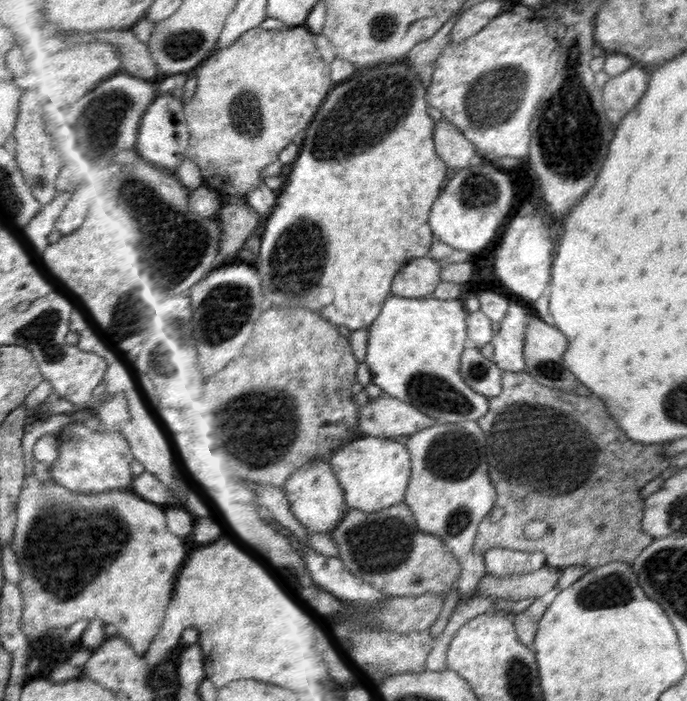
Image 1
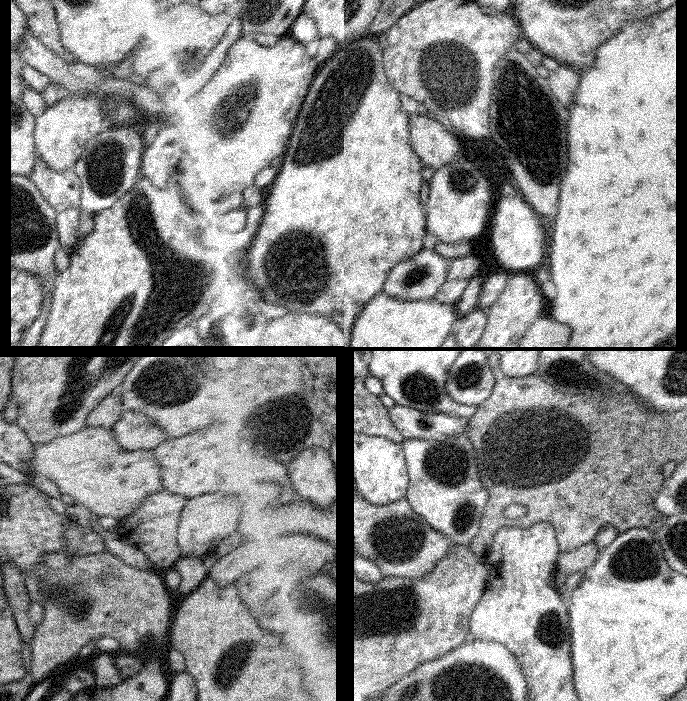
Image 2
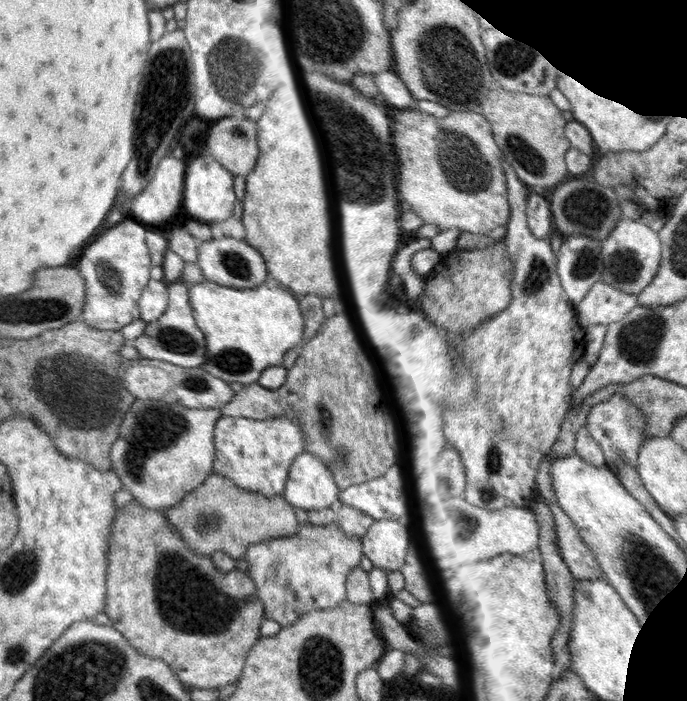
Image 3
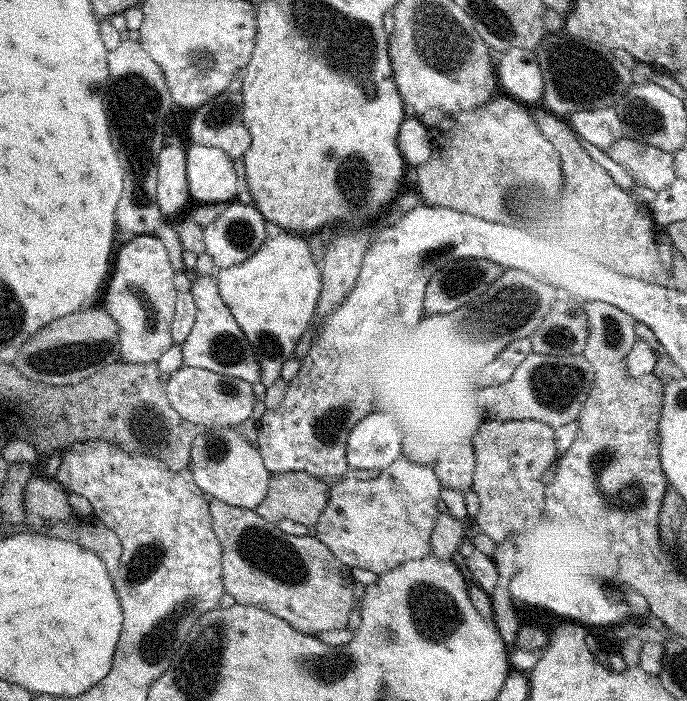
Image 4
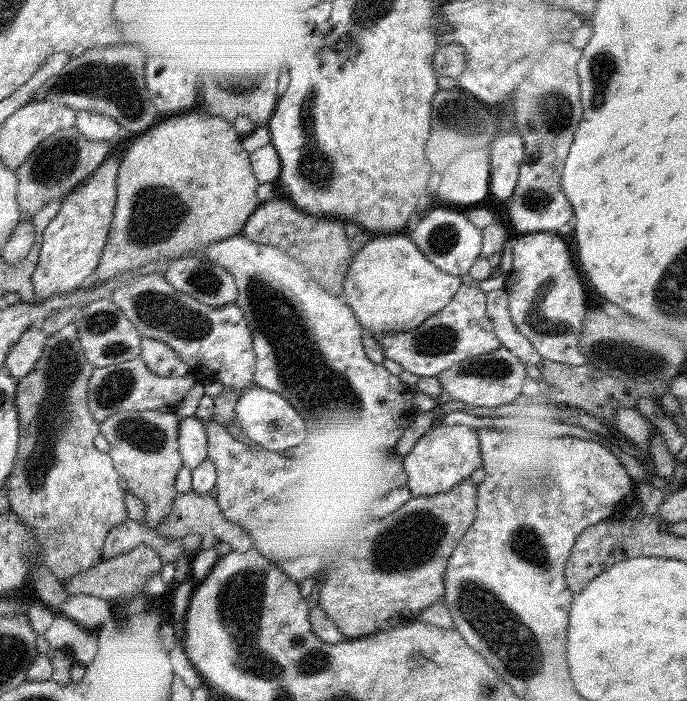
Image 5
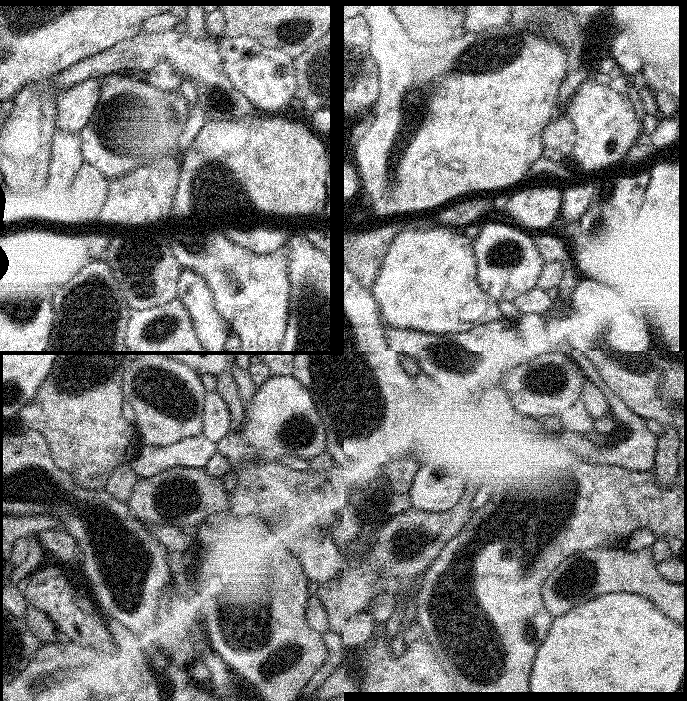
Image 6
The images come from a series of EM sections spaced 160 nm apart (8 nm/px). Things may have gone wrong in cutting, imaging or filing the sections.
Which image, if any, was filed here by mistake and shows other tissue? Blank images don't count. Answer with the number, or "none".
none

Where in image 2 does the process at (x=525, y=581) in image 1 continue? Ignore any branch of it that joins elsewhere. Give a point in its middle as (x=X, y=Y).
(x=580, y=560)

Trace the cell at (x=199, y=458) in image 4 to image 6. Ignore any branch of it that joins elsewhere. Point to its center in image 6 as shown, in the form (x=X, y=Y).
(x=439, y=485)

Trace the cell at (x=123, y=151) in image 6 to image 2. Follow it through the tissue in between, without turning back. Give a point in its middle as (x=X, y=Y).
(x=63, y=189)

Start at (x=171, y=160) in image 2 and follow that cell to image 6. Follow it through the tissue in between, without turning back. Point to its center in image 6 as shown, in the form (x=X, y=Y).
(x=268, y=77)

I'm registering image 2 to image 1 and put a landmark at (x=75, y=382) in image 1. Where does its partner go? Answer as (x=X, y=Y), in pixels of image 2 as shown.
(x=36, y=470)

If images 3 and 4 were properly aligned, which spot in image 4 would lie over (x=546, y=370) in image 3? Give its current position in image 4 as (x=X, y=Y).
(x=624, y=234)

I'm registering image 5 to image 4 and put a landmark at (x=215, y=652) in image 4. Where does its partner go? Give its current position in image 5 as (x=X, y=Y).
(x=467, y=669)

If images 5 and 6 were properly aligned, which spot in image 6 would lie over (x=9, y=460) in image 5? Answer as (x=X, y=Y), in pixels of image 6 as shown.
(x=35, y=387)

